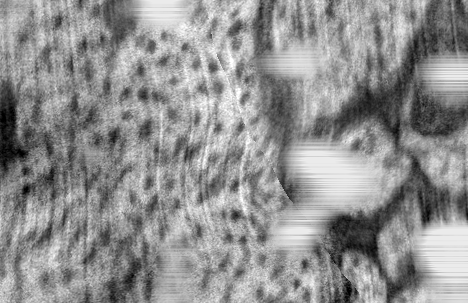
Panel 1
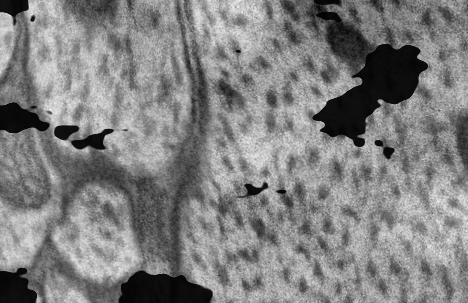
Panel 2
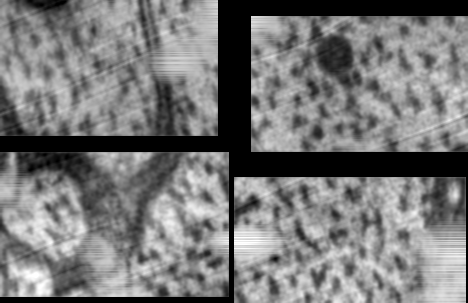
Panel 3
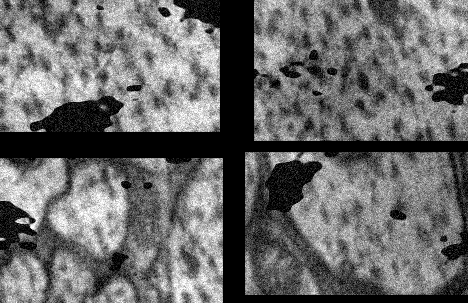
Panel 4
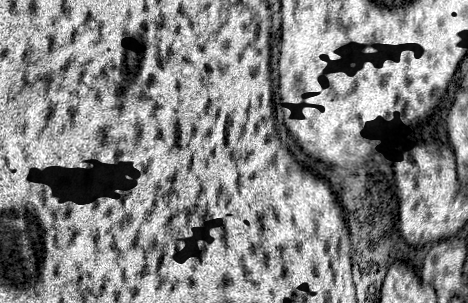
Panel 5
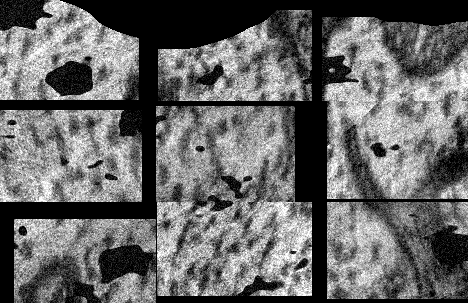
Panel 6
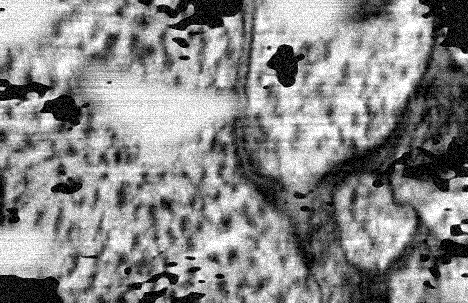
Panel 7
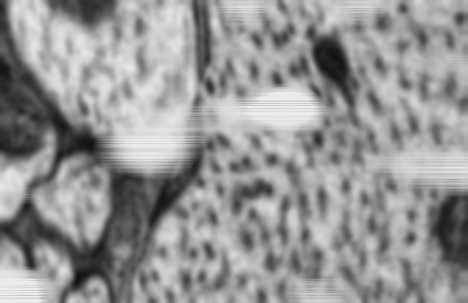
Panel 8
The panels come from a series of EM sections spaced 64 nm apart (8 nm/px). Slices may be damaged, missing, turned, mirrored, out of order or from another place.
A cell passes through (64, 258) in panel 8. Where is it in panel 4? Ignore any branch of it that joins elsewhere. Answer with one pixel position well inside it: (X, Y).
(70, 280)

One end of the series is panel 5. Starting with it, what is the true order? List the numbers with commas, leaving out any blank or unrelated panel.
5, 6, 4, 8, 3, 7, 1, 2

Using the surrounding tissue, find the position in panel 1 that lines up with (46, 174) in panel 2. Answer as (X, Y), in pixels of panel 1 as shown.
(412, 102)

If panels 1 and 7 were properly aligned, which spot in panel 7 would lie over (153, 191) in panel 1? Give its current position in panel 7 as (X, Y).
(140, 245)

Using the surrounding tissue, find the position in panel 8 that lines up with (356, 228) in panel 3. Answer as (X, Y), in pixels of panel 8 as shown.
(362, 229)

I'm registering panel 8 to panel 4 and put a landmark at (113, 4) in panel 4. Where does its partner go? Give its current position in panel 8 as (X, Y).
(321, 226)

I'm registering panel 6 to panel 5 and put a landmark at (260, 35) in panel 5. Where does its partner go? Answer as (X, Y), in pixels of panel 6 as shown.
(297, 94)

